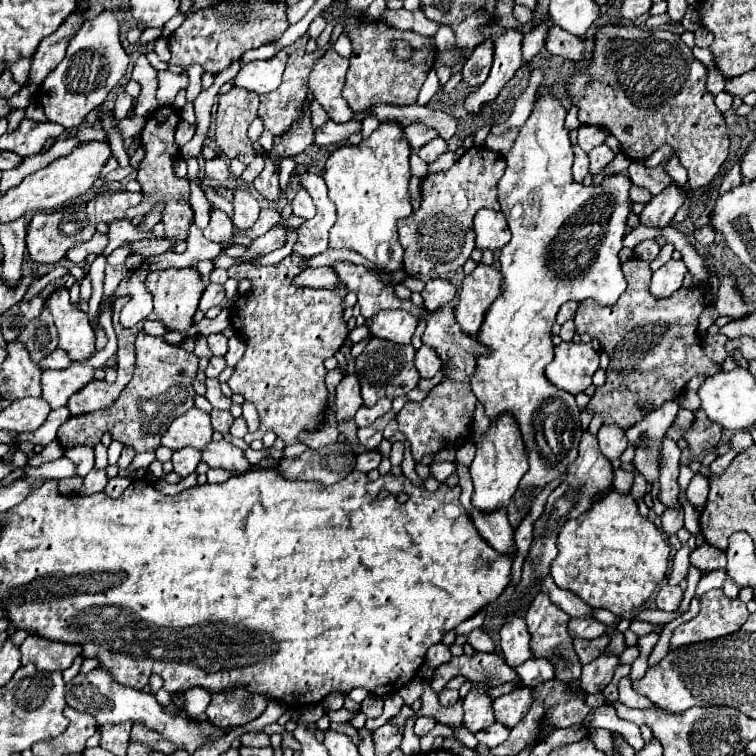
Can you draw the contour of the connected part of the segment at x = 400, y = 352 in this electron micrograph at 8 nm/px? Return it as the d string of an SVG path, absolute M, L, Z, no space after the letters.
M374 337L362 351L362 355L356 357L356 375L360 381L360 389L362 389L362 399L366 407L376 405L378 399L388 397L388 399L396 399L402 395L408 395L408 391L412 391L418 381L420 375L414 367L414 347L412 345L398 345L386 339L378 339Z

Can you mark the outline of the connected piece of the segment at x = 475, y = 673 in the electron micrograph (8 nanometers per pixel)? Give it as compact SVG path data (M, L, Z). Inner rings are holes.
M476 651L474 655L464 653L460 657L452 657L448 663L436 667L434 677L432 677L432 689L436 693L440 693L444 689L444 685L456 675L464 675L466 679L470 679L474 683L486 681L492 687L506 683L506 681L516 681L516 683L520 681L516 677L516 671L512 667L508 667L502 657L498 657L496 653Z

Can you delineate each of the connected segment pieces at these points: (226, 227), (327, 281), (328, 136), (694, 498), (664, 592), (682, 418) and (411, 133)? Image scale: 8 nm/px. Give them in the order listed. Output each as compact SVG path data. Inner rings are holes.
M214 207L210 215L210 225L204 229L204 237L214 243L228 243L234 237L230 217L224 211Z
M318 267L318 269L304 269L304 273L296 275L294 285L314 289L336 289L340 285L340 279L332 267Z
M350 119L346 123L334 123L334 121L328 121L322 129L316 131L316 143L318 145L342 145L342 143L348 143L348 139L356 133L360 133L362 129L362 123L356 121L356 119Z
M696 473L692 479L694 479L694 481L690 483L690 503L700 509L700 507L704 507L704 501L706 501L708 491L710 491L710 487L708 487L708 477Z
M662 585L656 597L656 607L662 611L676 611L680 607L680 601L684 597L682 587L672 587L672 585Z
M680 409L680 411L678 411L678 417L676 417L674 425L672 425L672 429L668 429L668 437L670 437L672 441L680 441L680 439L684 437L684 433L692 427L694 417L696 417L696 415L694 415L692 411Z
M408 125L408 127L404 127L404 137L406 137L408 145L412 147L412 151L418 151L418 149L422 149L422 145L426 145L434 137L438 137L438 133L424 125Z

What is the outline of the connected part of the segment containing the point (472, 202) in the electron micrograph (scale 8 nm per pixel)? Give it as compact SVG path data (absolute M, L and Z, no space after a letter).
M470 147L450 169L430 173L422 179L422 205L412 217L398 225L404 247L404 271L410 277L438 277L460 269L474 251L472 219L480 209L500 211L496 185L506 169L502 155L488 147Z

